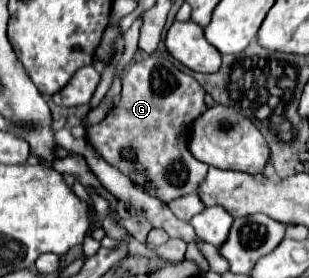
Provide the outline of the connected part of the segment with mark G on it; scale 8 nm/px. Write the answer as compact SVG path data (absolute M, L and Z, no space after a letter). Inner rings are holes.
M142 58L122 76L122 92L114 106L102 122L84 124L88 144L128 178L134 176L136 164L144 166L146 182L144 186L134 186L162 202L194 194L208 174L208 166L188 152L186 136L192 120L202 114L202 86L192 76L180 72L170 58ZM122 150L132 150L134 158L124 158Z

